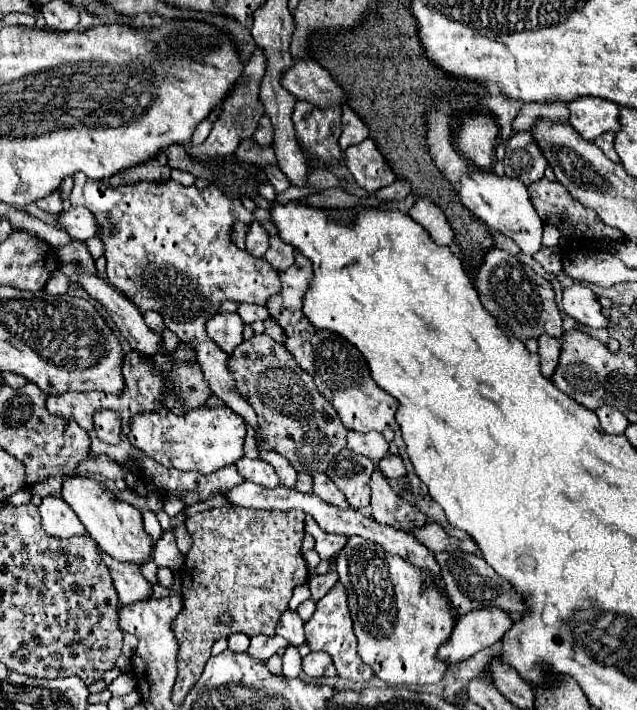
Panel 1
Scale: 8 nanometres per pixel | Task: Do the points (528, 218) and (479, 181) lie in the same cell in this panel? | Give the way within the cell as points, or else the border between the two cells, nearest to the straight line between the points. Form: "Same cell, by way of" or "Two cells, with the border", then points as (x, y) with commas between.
Same cell, by way of (506, 199)

